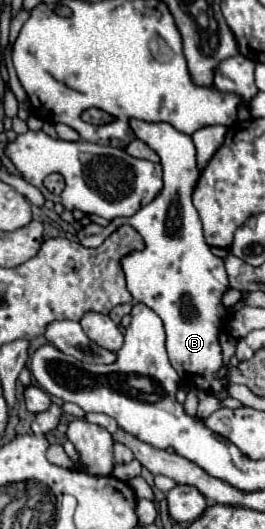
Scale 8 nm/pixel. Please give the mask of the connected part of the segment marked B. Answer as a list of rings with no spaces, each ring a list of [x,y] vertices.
[[[133,118],[131,128],[139,140],[149,144],[159,154],[163,166],[163,190],[153,202],[129,218],[115,218],[107,228],[99,224],[85,226],[77,234],[79,242],[87,248],[99,248],[121,224],[131,224],[145,238],[145,250],[133,250],[121,258],[121,266],[127,276],[127,290],[135,300],[131,300],[131,304],[115,306],[109,316],[115,324],[119,324],[135,304],[143,302],[149,306],[165,324],[167,354],[181,380],[205,392],[221,392],[227,388],[227,382],[215,374],[223,362],[217,332],[221,316],[227,312],[227,308],[223,308],[219,302],[223,292],[229,288],[229,282],[223,260],[211,254],[211,248],[203,238],[201,218],[191,204],[191,194],[199,178],[193,140],[165,122],[149,124]]]

